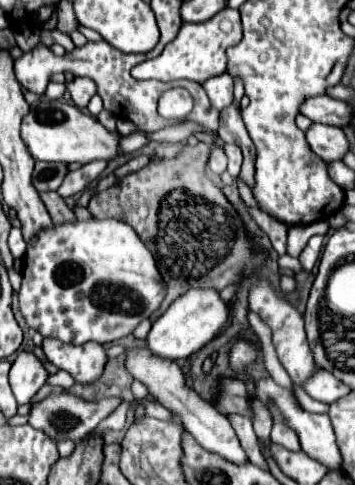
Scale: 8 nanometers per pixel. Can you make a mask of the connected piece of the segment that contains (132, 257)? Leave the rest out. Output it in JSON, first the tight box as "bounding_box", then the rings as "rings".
{"bounding_box":[19,218,165,344],"rings":[[[91,218],[87,222],[73,222],[73,224],[61,224],[61,226],[53,226],[51,230],[41,232],[29,246],[27,252],[23,256],[23,284],[19,290],[19,308],[21,314],[27,320],[27,326],[31,330],[39,330],[43,336],[53,336],[59,338],[63,342],[73,342],[73,344],[85,344],[87,340],[95,340],[99,344],[109,344],[109,342],[117,342],[125,336],[129,336],[137,324],[145,318],[151,318],[151,314],[161,306],[161,300],[165,298],[165,282],[161,280],[161,274],[157,272],[157,264],[151,256],[151,252],[145,248],[145,244],[141,244],[141,238],[133,232],[133,228],[121,220],[97,220]]]}

